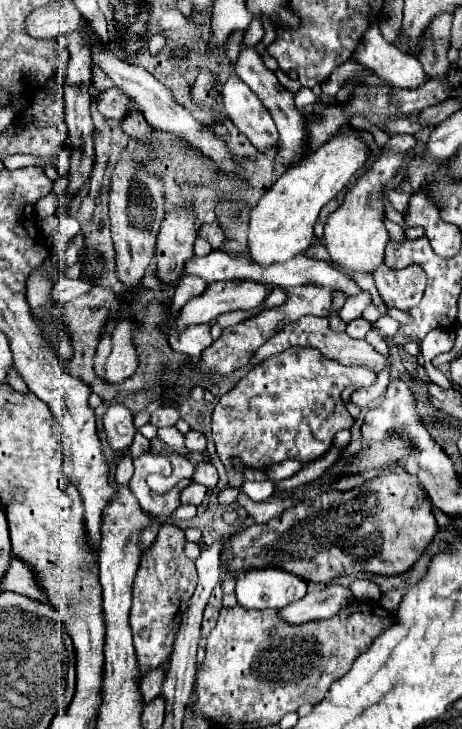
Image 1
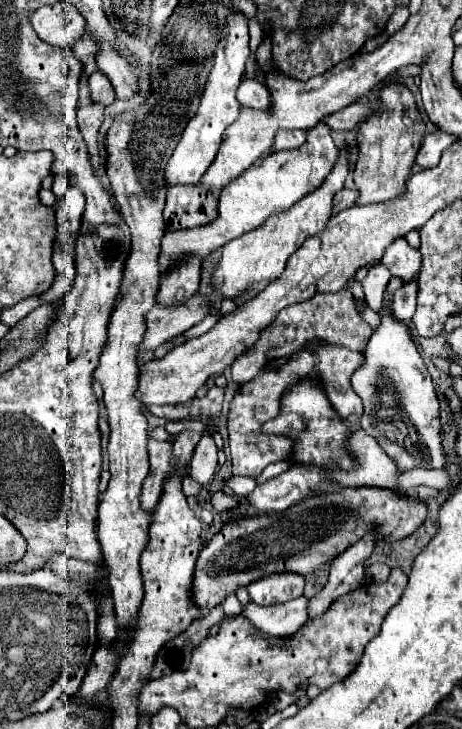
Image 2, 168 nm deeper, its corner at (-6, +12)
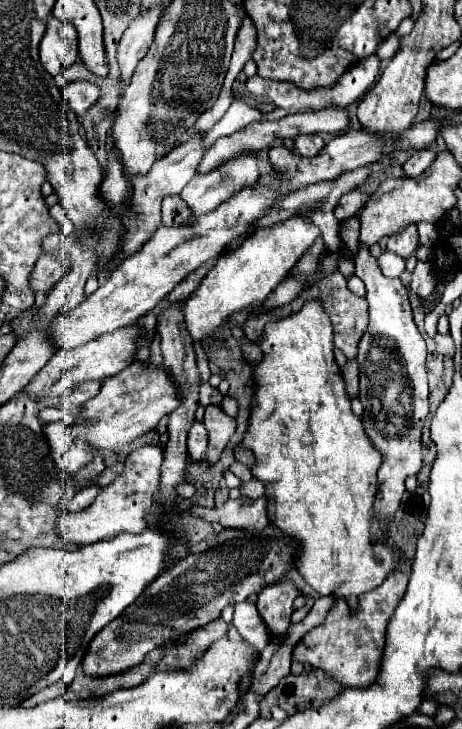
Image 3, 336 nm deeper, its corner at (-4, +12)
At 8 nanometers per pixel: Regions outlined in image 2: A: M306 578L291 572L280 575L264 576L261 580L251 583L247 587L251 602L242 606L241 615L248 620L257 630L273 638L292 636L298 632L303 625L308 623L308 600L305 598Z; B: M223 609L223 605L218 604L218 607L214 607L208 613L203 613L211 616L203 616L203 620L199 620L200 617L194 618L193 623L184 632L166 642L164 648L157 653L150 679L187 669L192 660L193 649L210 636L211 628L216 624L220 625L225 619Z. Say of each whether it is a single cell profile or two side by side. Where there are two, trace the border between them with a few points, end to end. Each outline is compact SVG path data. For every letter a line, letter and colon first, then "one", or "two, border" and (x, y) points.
A: two, border (302, 596), (300, 595), (288, 602), (275, 603), (272, 606), (251, 602)
B: one

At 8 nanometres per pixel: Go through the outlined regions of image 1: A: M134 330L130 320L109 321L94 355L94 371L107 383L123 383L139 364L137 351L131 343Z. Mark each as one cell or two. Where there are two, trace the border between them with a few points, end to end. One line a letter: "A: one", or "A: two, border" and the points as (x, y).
A: one

